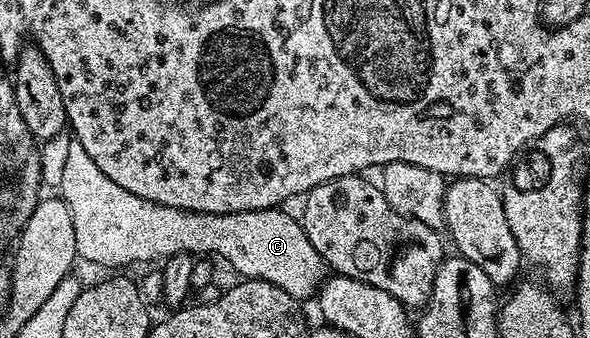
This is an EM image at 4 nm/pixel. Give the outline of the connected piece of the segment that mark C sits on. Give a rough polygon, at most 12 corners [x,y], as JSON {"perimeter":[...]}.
{"perimeter":[[70,142],[59,193],[97,267],[217,255],[298,301],[325,277],[284,208],[143,201]]}

